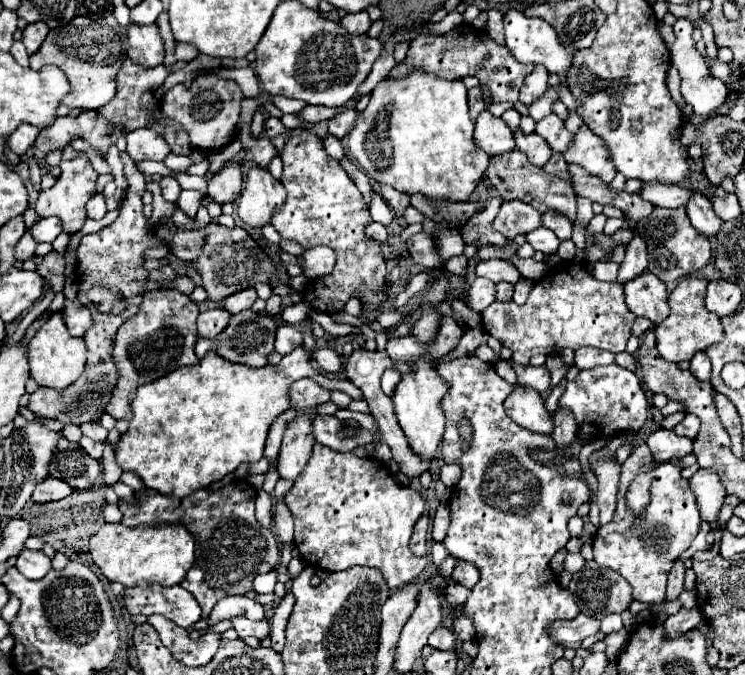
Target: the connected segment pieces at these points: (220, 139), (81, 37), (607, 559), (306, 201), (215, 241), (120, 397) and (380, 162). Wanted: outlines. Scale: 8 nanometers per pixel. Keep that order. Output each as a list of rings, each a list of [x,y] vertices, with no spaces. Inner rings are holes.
[[[213,72],[197,76],[189,84],[173,86],[161,100],[161,114],[183,126],[189,134],[189,142],[197,150],[219,150],[229,144],[237,134],[237,120],[243,102],[243,92],[237,82],[225,80]]]
[[[77,16],[67,26],[49,30],[43,46],[31,54],[29,66],[41,70],[45,64],[53,64],[65,72],[71,84],[71,92],[61,100],[69,108],[97,110],[115,96],[115,74],[127,58],[127,32],[117,24],[113,16],[103,20],[89,20]]]
[[[645,444],[633,448],[631,456],[621,466],[619,476],[619,494],[617,494],[617,510],[609,524],[601,526],[593,538],[593,560],[599,566],[611,568],[619,572],[631,586],[633,598],[647,604],[659,604],[665,600],[665,582],[667,570],[671,570],[671,562],[679,558],[693,542],[699,532],[699,508],[697,500],[689,488],[689,482],[681,476],[681,468],[673,462],[665,462],[657,466],[655,478],[651,482],[651,502],[643,514],[643,518],[635,518],[625,508],[625,492],[631,478],[653,466],[653,456]]]
[[[309,128],[289,132],[285,148],[281,150],[281,160],[281,182],[287,190],[287,200],[283,208],[273,214],[271,224],[285,240],[295,240],[303,248],[325,244],[333,248],[337,256],[333,272],[323,278],[323,284],[307,286],[303,298],[313,306],[313,310],[327,314],[341,312],[345,302],[353,296],[373,310],[379,308],[385,300],[387,268],[379,242],[367,240],[365,236],[365,226],[371,222],[371,216],[363,204],[361,192],[347,176],[341,162],[325,152],[323,140]]]
[[[207,224],[205,226],[205,244],[201,248],[201,256],[191,260],[191,264],[197,268],[197,272],[203,278],[203,288],[211,302],[221,302],[223,298],[251,288],[259,282],[271,282],[279,276],[279,268],[273,264],[273,260],[259,248],[259,244],[239,226],[225,228],[221,224]]]
[[[151,290],[143,294],[143,302],[139,312],[125,320],[117,334],[113,336],[113,362],[117,368],[117,384],[111,390],[111,400],[107,404],[107,412],[117,420],[131,418],[131,398],[135,388],[147,382],[157,380],[173,372],[175,368],[197,364],[199,358],[195,356],[193,348],[197,342],[197,328],[195,320],[199,316],[199,308],[189,296],[181,294],[179,290]]]
[[[411,70],[397,80],[381,80],[347,136],[347,150],[375,182],[385,182],[399,192],[421,192],[431,200],[449,202],[467,200],[491,160],[473,140],[463,82],[445,80],[427,70]],[[433,112],[445,114],[437,120]]]

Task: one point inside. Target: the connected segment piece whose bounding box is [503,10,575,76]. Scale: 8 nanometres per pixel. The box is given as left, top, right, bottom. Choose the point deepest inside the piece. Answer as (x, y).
(531, 40)

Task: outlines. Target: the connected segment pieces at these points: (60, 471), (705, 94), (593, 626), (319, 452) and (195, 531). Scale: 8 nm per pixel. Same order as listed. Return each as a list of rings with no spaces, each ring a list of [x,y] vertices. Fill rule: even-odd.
[[[59,440],[59,446],[55,450],[55,458],[51,458],[49,474],[71,484],[75,490],[91,488],[99,474],[101,474],[101,462],[91,458],[79,444],[73,444],[69,440]]]
[[[677,18],[677,22],[673,24],[673,30],[675,30],[675,44],[671,48],[671,64],[679,70],[681,74],[681,94],[685,98],[685,102],[693,108],[695,114],[707,118],[707,116],[713,116],[713,112],[717,112],[717,108],[725,102],[725,98],[729,96],[729,88],[725,86],[725,82],[713,78],[707,70],[707,64],[705,64],[705,58],[701,56],[701,52],[697,50],[693,38],[691,38],[691,30],[693,30],[693,24],[691,20],[687,18]]]
[[[579,614],[573,620],[555,620],[549,624],[547,634],[551,636],[553,642],[559,642],[563,648],[573,648],[577,650],[583,642],[583,638],[597,634],[599,630],[599,620],[589,618],[585,614]]]
[[[315,442],[311,462],[307,462],[303,478],[299,478],[299,482],[295,482],[287,492],[285,504],[295,518],[295,548],[305,562],[313,562],[317,568],[335,572],[347,570],[355,564],[373,566],[385,574],[389,588],[401,588],[411,580],[417,580],[417,576],[427,566],[427,558],[417,558],[409,550],[413,526],[425,510],[423,496],[409,486],[399,484],[393,474],[371,456],[357,458],[353,452],[337,452]]]
[[[233,480],[219,488],[217,492],[199,490],[187,498],[167,498],[161,494],[137,494],[137,508],[121,504],[125,526],[139,526],[155,520],[167,524],[183,524],[195,538],[195,564],[181,582],[189,590],[199,606],[203,608],[203,618],[209,616],[211,608],[225,596],[245,594],[253,588],[253,578],[263,572],[271,572],[279,562],[279,546],[275,534],[259,526],[255,518],[255,488],[247,480]],[[151,500],[163,500],[151,508]]]

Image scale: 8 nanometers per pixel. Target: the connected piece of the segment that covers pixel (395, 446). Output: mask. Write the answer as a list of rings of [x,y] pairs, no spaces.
[[[365,348],[353,350],[351,356],[349,356],[347,362],[345,362],[347,378],[349,378],[349,380],[363,392],[363,396],[365,396],[369,408],[371,408],[371,414],[373,414],[373,418],[375,418],[377,424],[379,424],[379,432],[381,432],[379,442],[369,442],[369,444],[363,446],[365,452],[371,454],[379,444],[387,444],[387,446],[391,448],[391,452],[393,452],[393,460],[399,464],[401,472],[403,472],[405,476],[413,478],[413,476],[419,476],[423,470],[427,470],[427,468],[429,468],[429,462],[421,462],[421,458],[415,458],[415,454],[411,454],[411,448],[407,446],[405,434],[403,434],[403,430],[401,430],[401,426],[399,426],[399,422],[397,422],[397,418],[395,418],[393,402],[391,402],[391,398],[387,398],[387,396],[383,394],[383,390],[381,390],[381,374],[385,372],[385,368],[389,367],[395,367],[401,374],[404,374],[408,371],[409,364],[407,362],[393,363],[391,358],[389,358],[385,352],[379,352],[379,350],[369,352],[369,350],[365,350]]]

